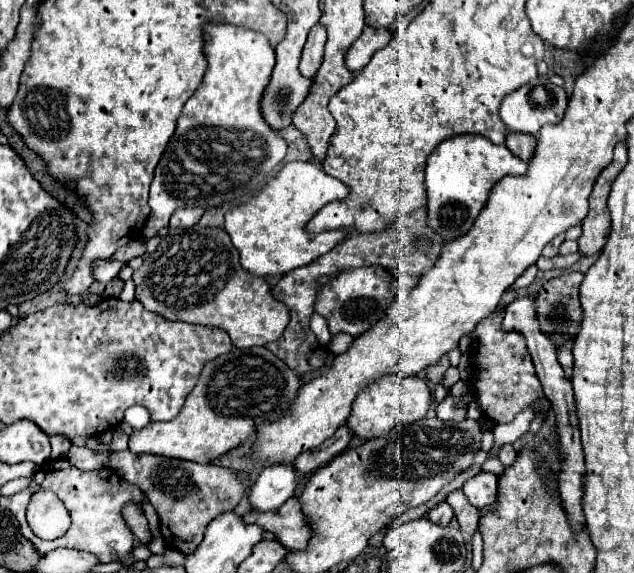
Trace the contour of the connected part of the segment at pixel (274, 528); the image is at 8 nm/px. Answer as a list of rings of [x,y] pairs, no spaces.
[[[296,497],[288,499],[288,503],[284,503],[276,511],[250,511],[242,519],[244,523],[256,523],[264,531],[274,533],[276,541],[282,543],[286,549],[304,549],[312,533]]]

